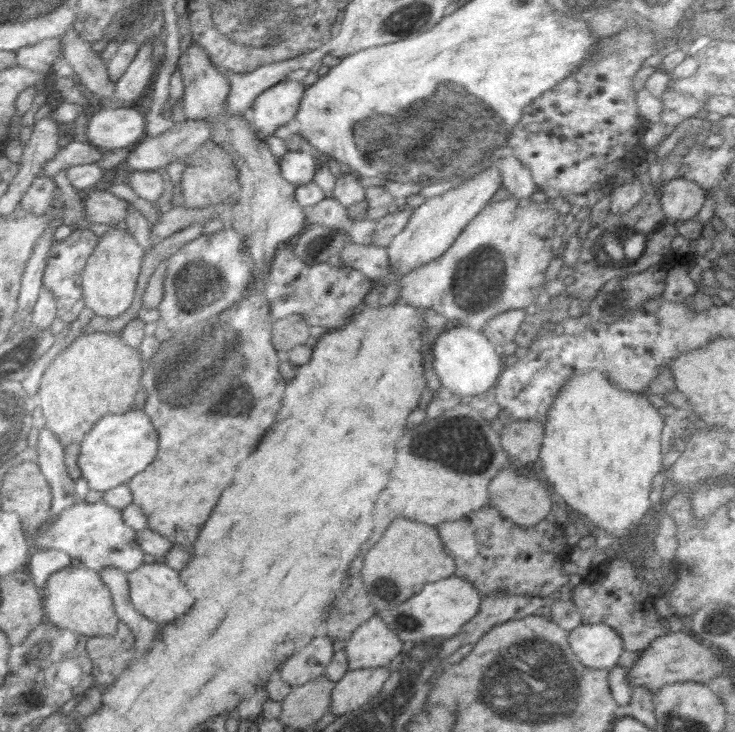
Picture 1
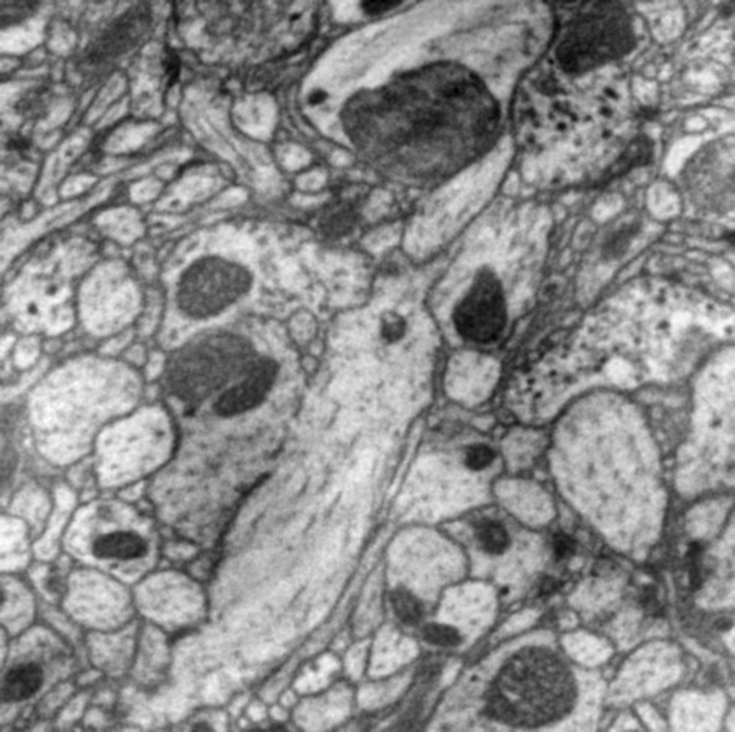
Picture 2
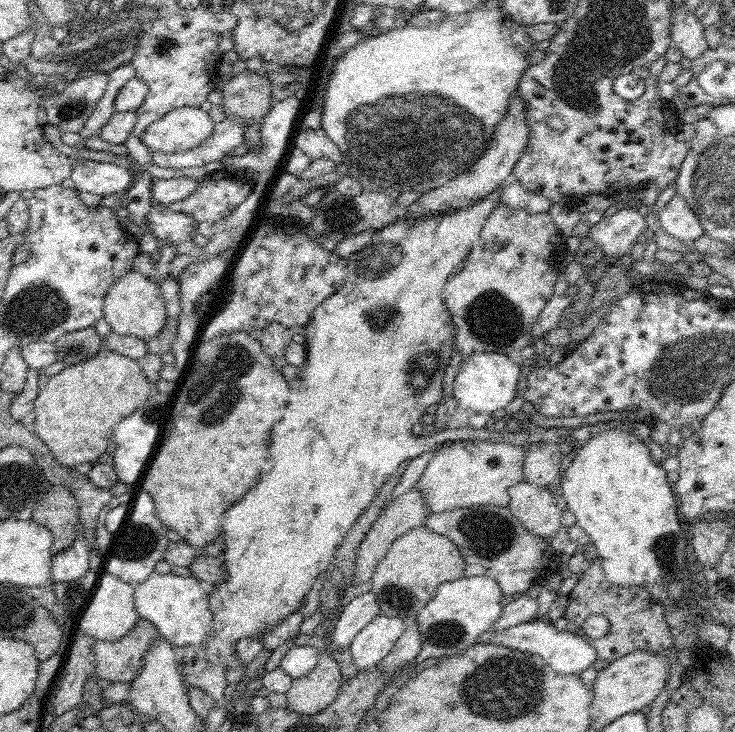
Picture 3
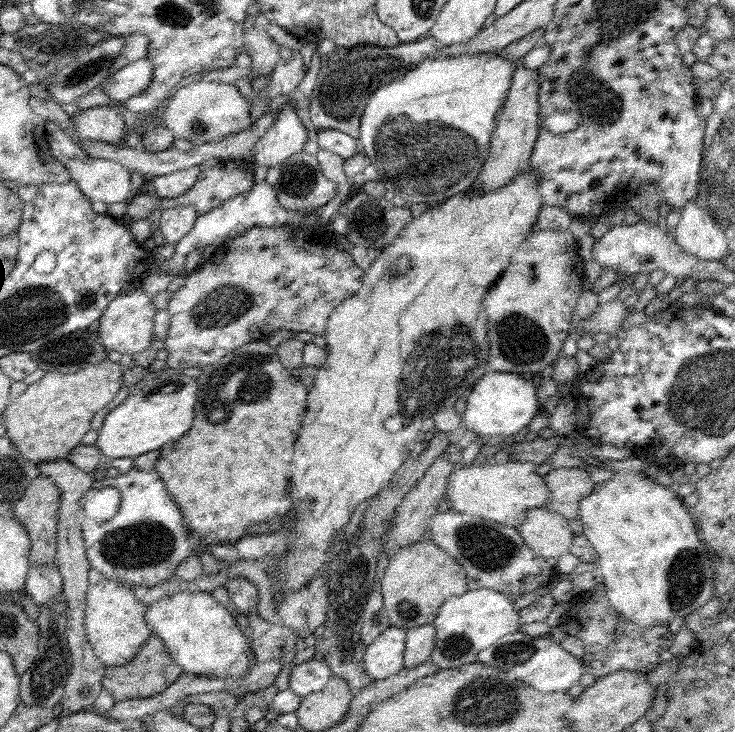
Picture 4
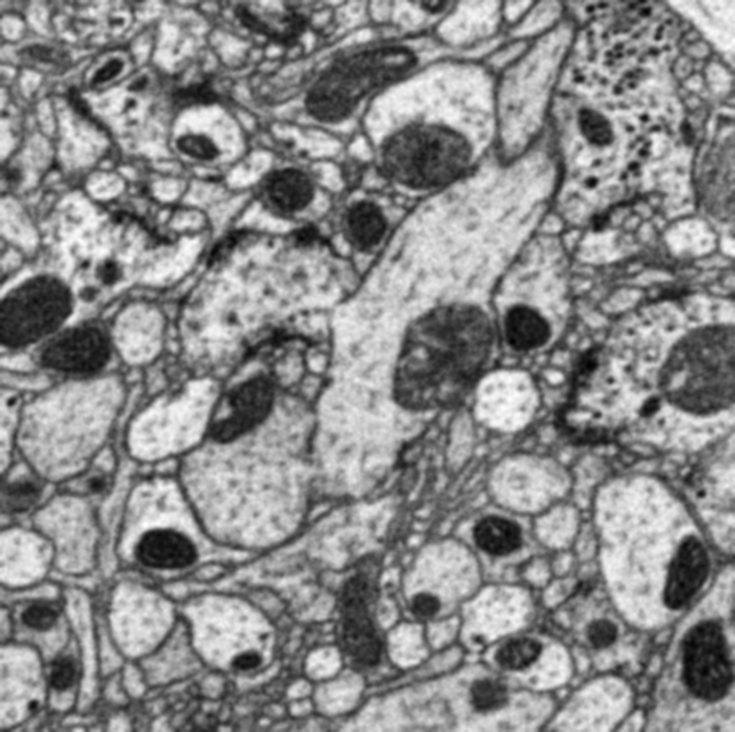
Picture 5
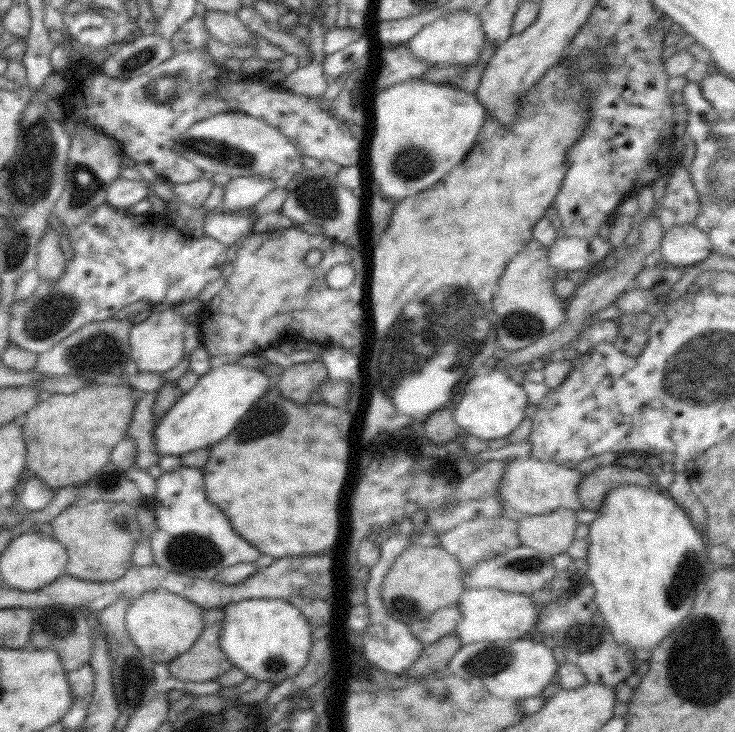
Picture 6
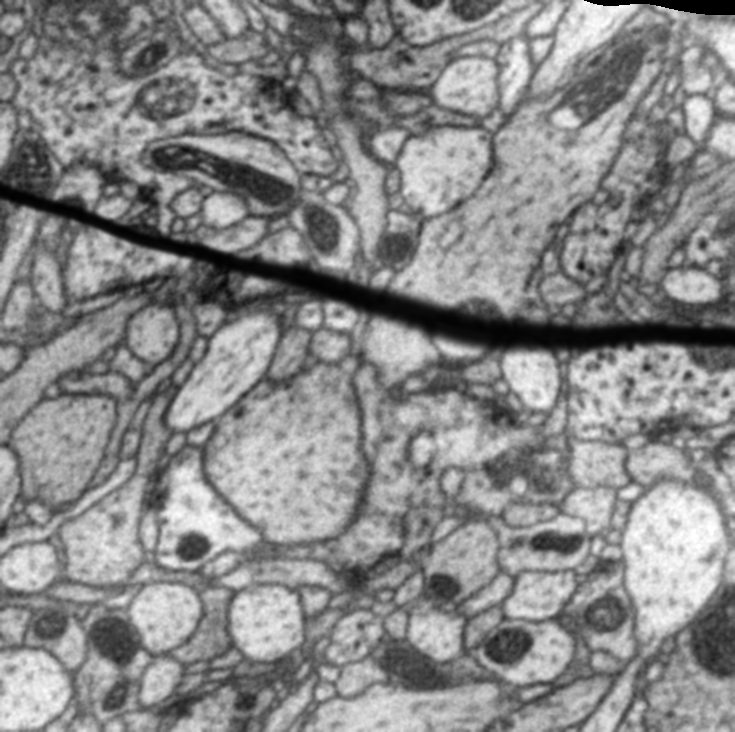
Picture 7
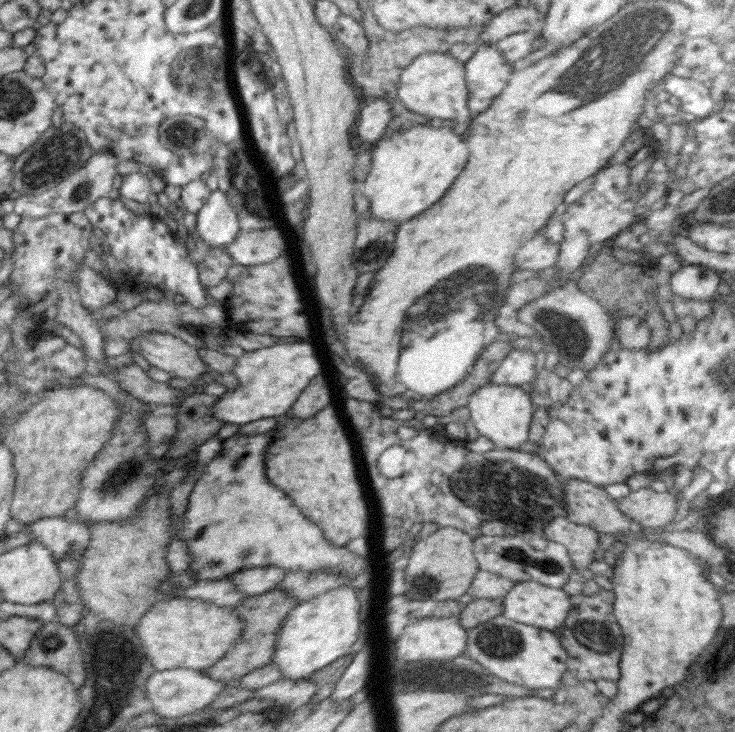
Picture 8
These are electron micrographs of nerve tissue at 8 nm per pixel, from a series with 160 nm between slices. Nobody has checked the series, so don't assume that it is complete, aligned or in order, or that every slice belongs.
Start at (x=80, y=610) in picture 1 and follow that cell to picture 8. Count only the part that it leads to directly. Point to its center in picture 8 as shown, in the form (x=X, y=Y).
(x=184, y=634)

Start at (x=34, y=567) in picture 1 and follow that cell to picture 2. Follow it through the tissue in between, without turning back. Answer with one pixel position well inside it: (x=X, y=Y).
(x=46, y=580)

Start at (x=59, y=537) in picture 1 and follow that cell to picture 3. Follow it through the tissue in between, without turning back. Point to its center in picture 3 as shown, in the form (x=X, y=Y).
(x=129, y=545)

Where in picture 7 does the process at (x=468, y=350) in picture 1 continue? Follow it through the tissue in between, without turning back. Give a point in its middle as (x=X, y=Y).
(x=532, y=371)

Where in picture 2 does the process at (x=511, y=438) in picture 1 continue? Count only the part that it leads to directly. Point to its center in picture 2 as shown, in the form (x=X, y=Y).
(x=523, y=446)

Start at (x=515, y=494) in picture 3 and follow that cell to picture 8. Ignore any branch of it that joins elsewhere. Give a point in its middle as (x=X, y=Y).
(x=577, y=539)

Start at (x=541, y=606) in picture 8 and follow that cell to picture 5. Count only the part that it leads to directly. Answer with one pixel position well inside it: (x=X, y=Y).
(x=498, y=610)

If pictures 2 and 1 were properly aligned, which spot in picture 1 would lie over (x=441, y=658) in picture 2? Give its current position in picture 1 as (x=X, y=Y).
(x=426, y=650)

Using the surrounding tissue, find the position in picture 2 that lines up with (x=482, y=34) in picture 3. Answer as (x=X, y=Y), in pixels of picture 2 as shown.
(x=491, y=11)

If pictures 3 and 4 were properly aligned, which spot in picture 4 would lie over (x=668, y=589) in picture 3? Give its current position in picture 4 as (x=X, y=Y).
(x=676, y=602)

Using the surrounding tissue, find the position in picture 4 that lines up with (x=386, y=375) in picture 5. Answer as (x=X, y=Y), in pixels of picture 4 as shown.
(x=387, y=374)

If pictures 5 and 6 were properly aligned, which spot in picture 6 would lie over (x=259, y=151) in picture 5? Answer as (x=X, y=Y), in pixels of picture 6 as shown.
(x=279, y=152)

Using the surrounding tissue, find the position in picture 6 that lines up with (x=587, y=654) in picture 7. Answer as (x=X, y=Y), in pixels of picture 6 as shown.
(x=564, y=679)

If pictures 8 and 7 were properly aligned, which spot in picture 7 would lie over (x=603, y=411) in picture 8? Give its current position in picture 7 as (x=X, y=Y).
(x=625, y=373)

